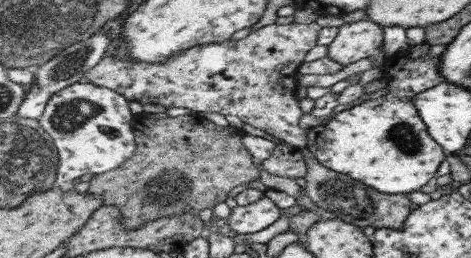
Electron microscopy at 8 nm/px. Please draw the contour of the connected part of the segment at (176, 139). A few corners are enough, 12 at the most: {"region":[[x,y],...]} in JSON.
{"region":[[132,118],[137,154],[88,189],[123,226],[198,215],[260,178],[245,133]]}

